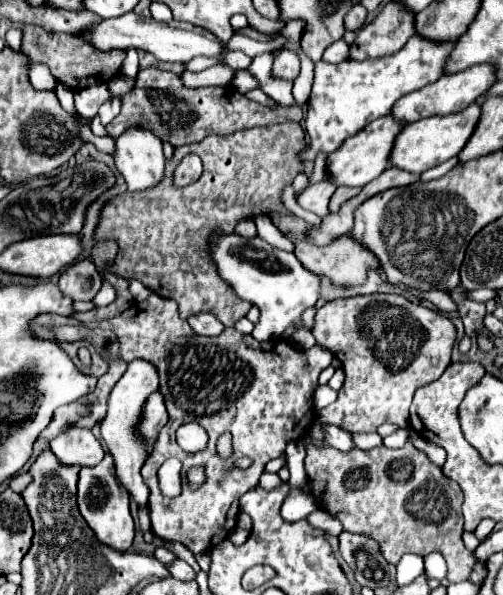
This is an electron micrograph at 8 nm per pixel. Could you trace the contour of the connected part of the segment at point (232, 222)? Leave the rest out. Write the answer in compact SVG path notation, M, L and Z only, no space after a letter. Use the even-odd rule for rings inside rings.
M282 123L282 125L270 125L270 127L254 127L236 131L232 135L210 135L200 143L190 143L174 149L174 155L166 159L166 173L164 179L148 191L142 193L122 193L110 199L102 211L94 233L94 243L104 241L116 241L118 243L118 255L114 261L106 263L106 271L114 273L124 279L138 279L142 281L150 291L158 293L160 297L172 299L178 303L178 311L182 319L188 319L196 313L214 313L224 327L234 327L234 323L248 315L252 309L252 303L246 303L236 297L236 293L224 283L214 267L214 261L208 255L208 237L214 229L220 229L224 233L234 231L236 223L240 219L248 219L254 215L268 215L274 211L286 211L280 201L280 191L286 183L292 183L296 173L302 173L302 163L298 161L298 151L304 149L304 131L298 123ZM196 151L200 159L204 161L202 177L188 185L188 187L174 187L172 185L172 171L178 165L178 159L182 159L186 153Z

